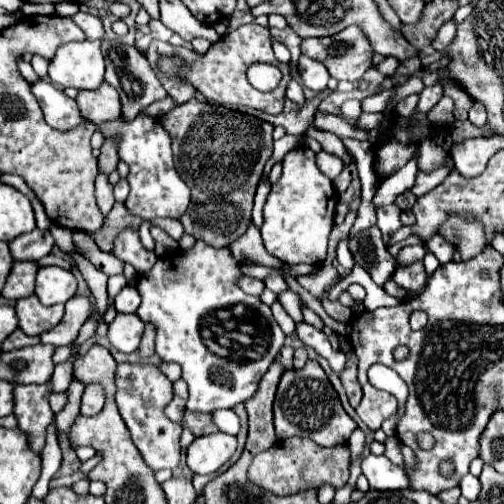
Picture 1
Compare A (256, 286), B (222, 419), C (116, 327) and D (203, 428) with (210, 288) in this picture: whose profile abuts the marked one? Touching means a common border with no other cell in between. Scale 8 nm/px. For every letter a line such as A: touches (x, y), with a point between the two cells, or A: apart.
A: touches (244, 290)
B: touches (220, 408)
C: touches (140, 318)
D: touches (197, 412)

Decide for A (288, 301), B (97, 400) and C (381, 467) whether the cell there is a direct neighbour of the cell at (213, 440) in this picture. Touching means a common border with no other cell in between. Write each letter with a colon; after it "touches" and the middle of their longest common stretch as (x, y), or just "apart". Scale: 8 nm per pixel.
A: apart
B: apart
C: apart

